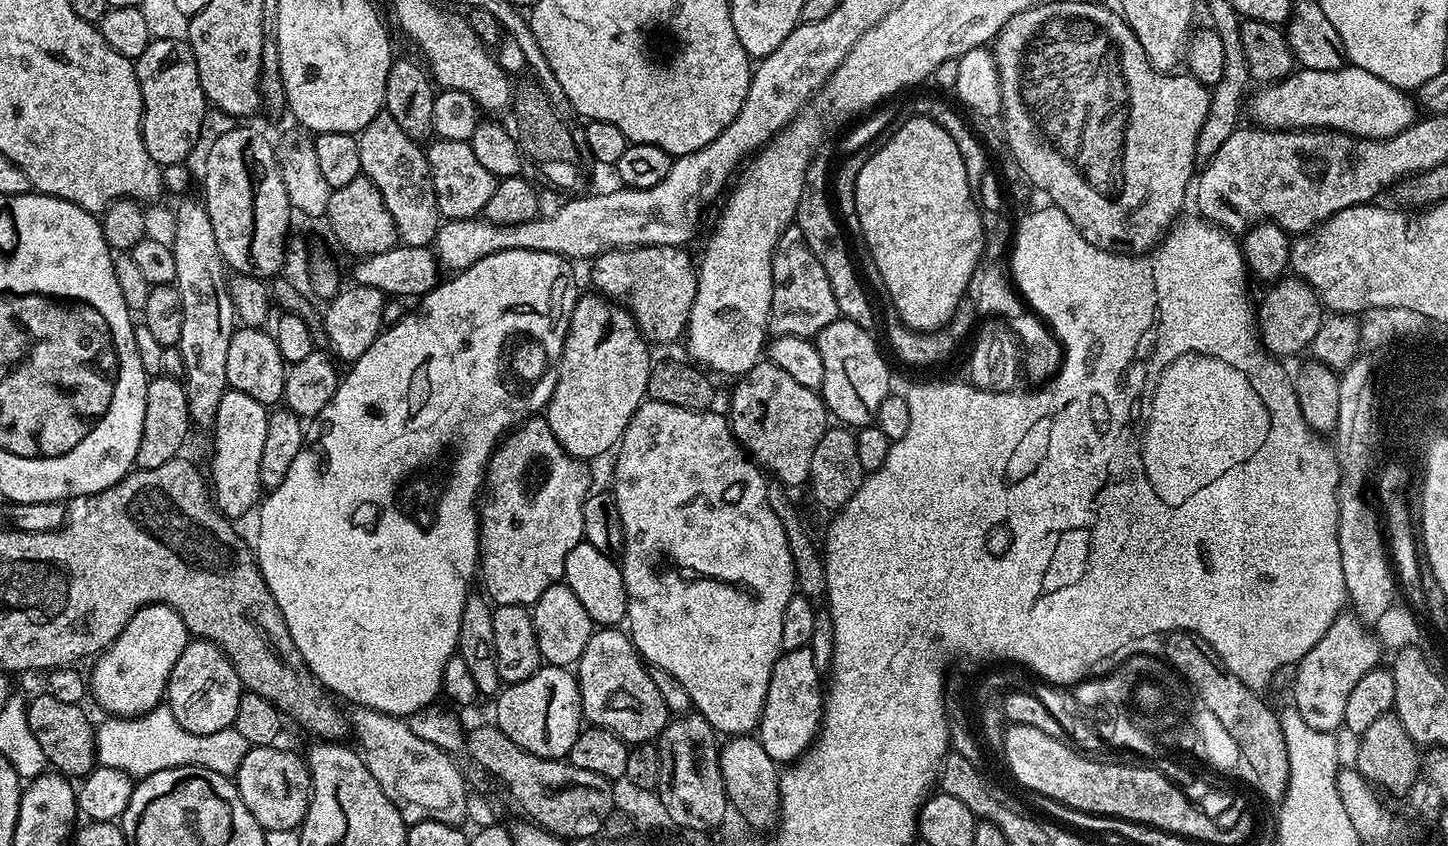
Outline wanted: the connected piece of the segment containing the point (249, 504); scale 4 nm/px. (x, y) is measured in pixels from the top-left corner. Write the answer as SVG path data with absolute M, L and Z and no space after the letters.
M227 391L222 394L222 402L218 402L218 414L216 415L216 427L211 429L212 436L212 476L210 472L210 484L214 491L214 499L217 508L229 518L244 516L248 511L255 509L261 503L262 493L262 449L266 443L266 422L270 415L265 405L254 402L250 394Z

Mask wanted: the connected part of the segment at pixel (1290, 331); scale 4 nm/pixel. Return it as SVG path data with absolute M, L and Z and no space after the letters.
M1292 274L1275 281L1269 288L1272 289L1265 294L1260 308L1258 304L1258 331L1264 351L1277 358L1292 356L1303 348L1305 351L1326 319L1325 309L1316 297L1316 291L1306 281Z

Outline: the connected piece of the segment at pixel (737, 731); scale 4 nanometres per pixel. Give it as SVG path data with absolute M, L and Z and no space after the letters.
M645 399L640 409L628 420L615 456L614 495L618 502L618 514L622 514L624 531L622 571L628 595L626 631L632 637L632 645L652 668L661 668L674 674L674 678L678 678L678 682L686 686L686 694L690 694L692 699L692 708L704 716L717 733L728 738L755 733L760 727L760 715L766 702L766 690L770 686L770 674L783 649L782 626L786 604L797 591L795 564L791 558L790 546L787 545L786 531L766 498L768 480L765 473L732 435L732 425L727 415L719 416L716 410L686 410L682 406L670 406L666 402L650 399Z

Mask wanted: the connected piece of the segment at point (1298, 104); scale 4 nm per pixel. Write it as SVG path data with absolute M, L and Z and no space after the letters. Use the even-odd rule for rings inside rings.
M1345 66L1338 70L1294 70L1284 80L1261 87L1252 100L1257 125L1269 130L1327 130L1349 132L1367 140L1402 134L1418 119L1418 104L1405 89L1382 82L1378 74ZM1409 96L1409 97L1408 97Z

